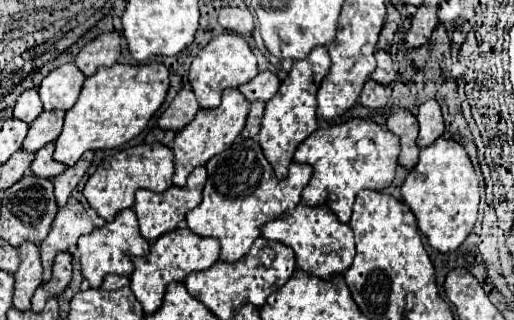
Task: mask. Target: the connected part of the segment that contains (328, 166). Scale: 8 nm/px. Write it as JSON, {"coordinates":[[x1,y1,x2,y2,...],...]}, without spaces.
{"coordinates":[[349,118,341,124,331,124,327,130,315,130,305,142,295,152,295,162,305,162,313,166,313,176,309,184,303,188,303,200,309,206,317,204,327,204,341,222,349,222,351,218,351,206,355,202,357,192,369,188,369,190,383,190,387,188,393,178,395,178,395,168,397,168,397,156,399,156,399,138,381,128,379,124,365,120,365,118]]}

